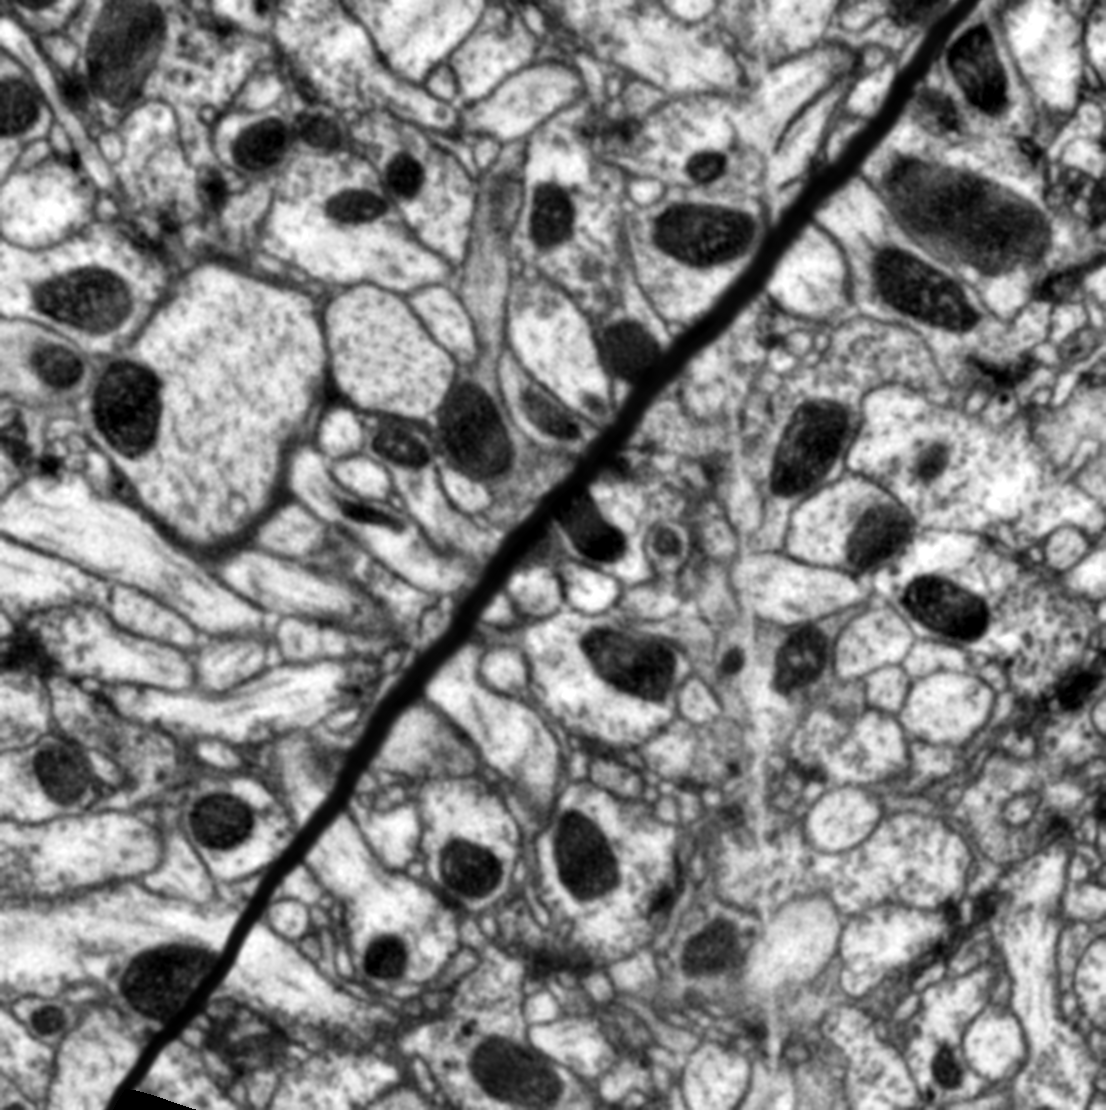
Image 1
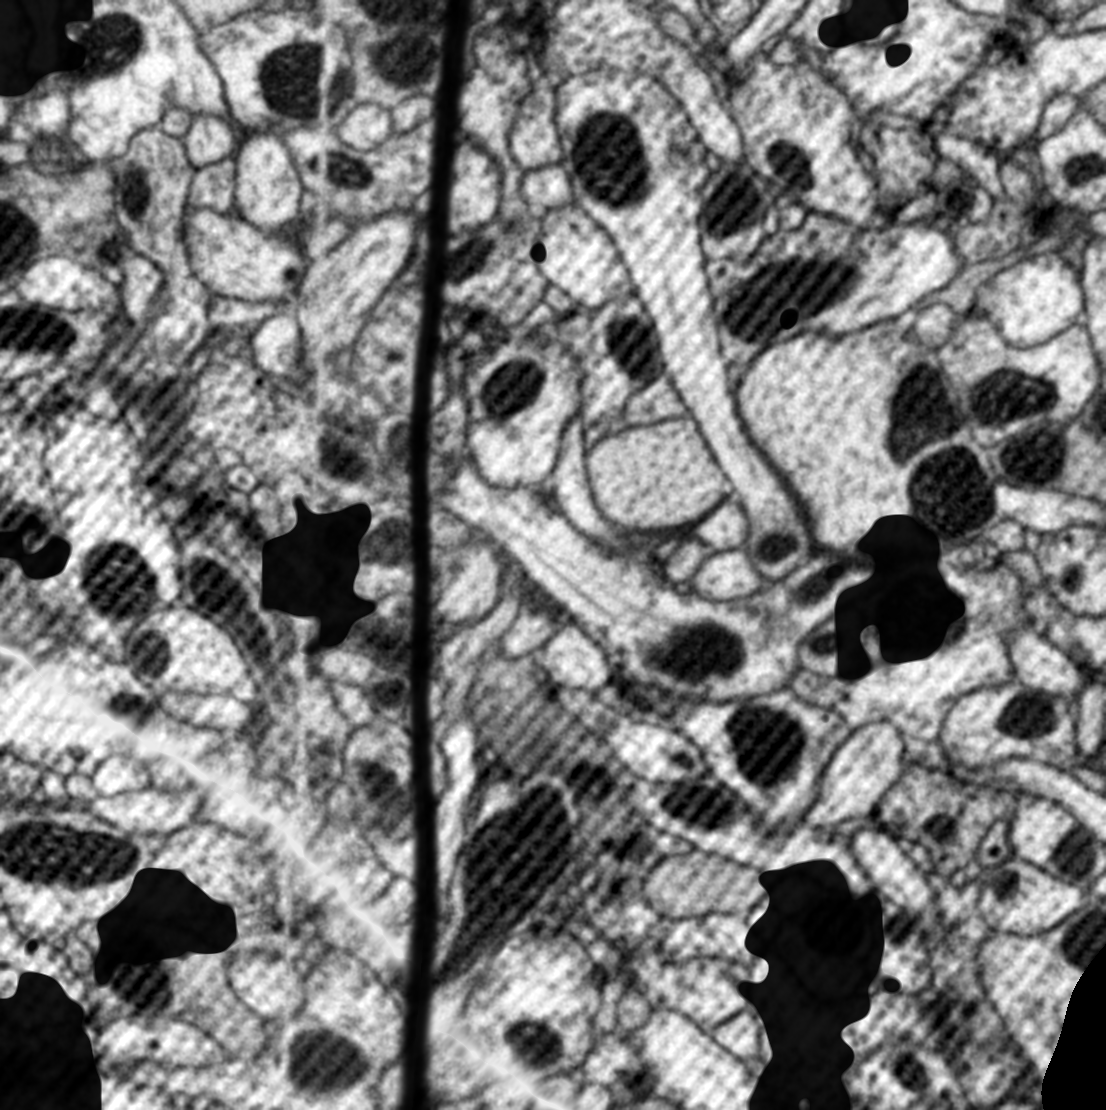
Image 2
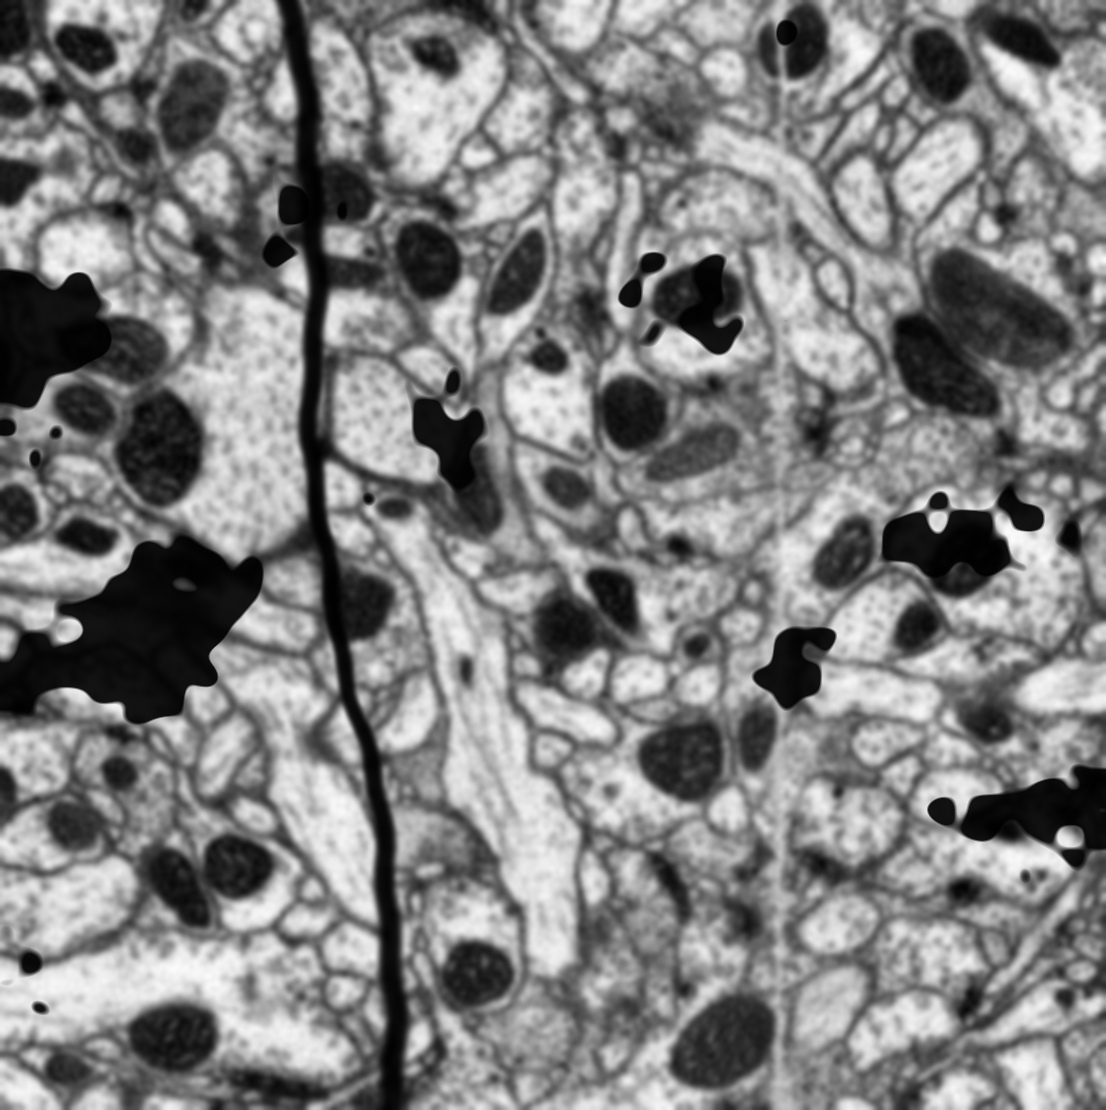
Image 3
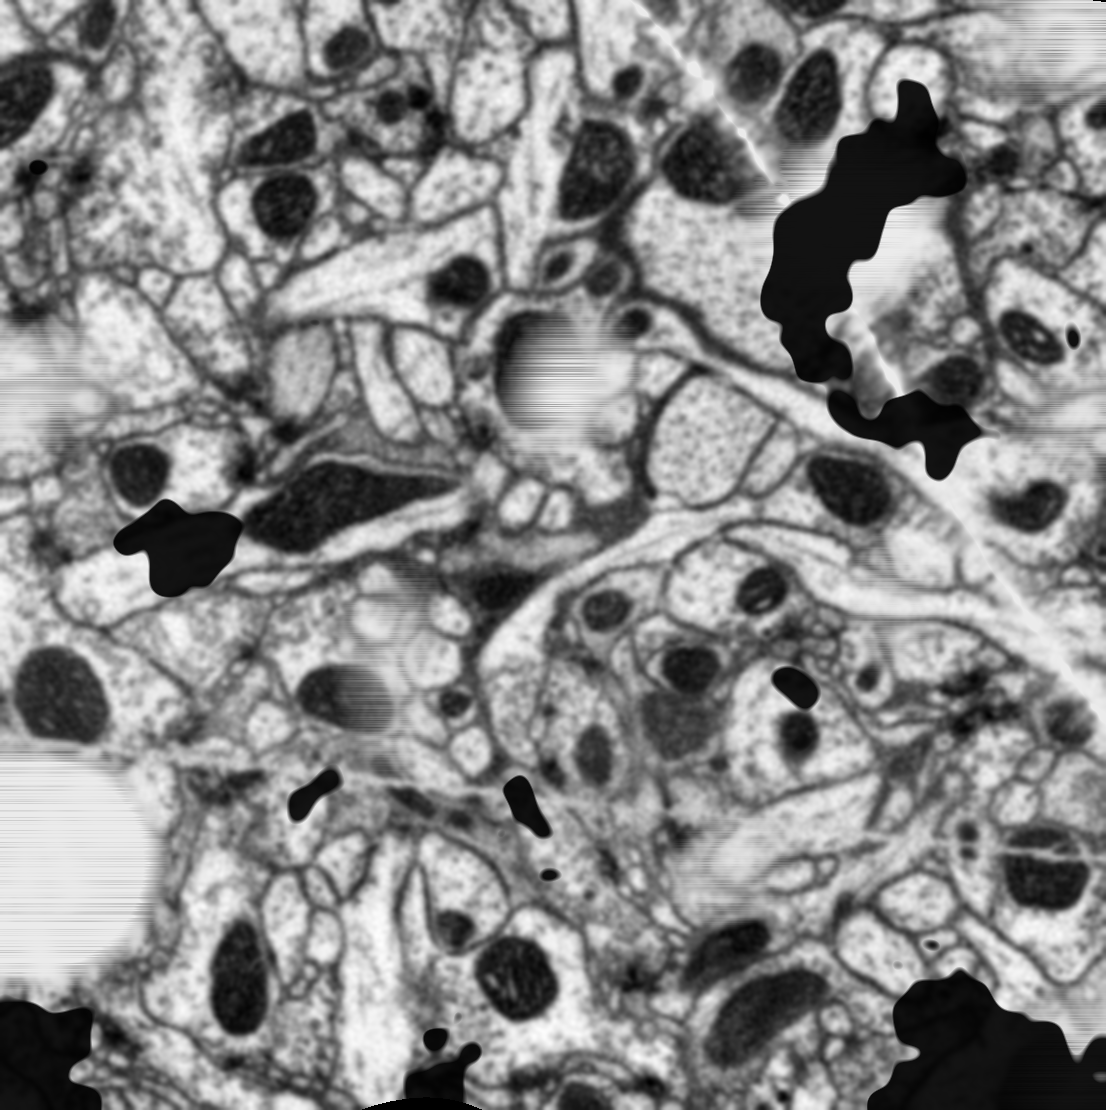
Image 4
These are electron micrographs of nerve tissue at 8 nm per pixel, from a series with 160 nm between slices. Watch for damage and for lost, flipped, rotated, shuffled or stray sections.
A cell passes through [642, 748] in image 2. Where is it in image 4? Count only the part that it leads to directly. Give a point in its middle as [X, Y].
[423, 363]

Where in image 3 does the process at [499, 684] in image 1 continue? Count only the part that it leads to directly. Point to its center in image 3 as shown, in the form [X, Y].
[550, 750]

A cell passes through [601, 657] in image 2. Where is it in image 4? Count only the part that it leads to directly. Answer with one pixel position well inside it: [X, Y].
[517, 508]

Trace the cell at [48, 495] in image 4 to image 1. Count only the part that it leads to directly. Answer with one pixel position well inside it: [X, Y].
[538, 1009]

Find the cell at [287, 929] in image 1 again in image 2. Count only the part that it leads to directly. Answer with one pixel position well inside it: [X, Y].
[741, 1035]

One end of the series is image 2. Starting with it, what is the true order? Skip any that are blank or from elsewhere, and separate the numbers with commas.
2, 4, 3, 1

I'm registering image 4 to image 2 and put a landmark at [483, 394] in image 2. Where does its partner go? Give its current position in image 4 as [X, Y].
[765, 611]

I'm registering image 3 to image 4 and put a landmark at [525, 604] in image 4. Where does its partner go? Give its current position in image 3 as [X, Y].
[584, 586]

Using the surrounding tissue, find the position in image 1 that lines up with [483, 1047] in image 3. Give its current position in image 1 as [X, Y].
[486, 961]

